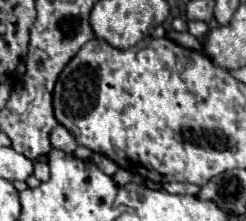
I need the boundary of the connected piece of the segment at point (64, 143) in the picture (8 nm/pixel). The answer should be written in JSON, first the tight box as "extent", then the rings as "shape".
{"extent":[49,125,77,153],"shape":[[[57,125],[51,135],[49,135],[49,141],[51,141],[51,147],[53,149],[59,149],[59,151],[65,151],[65,153],[73,153],[75,147],[77,147],[77,141],[75,137],[61,125]]]}

